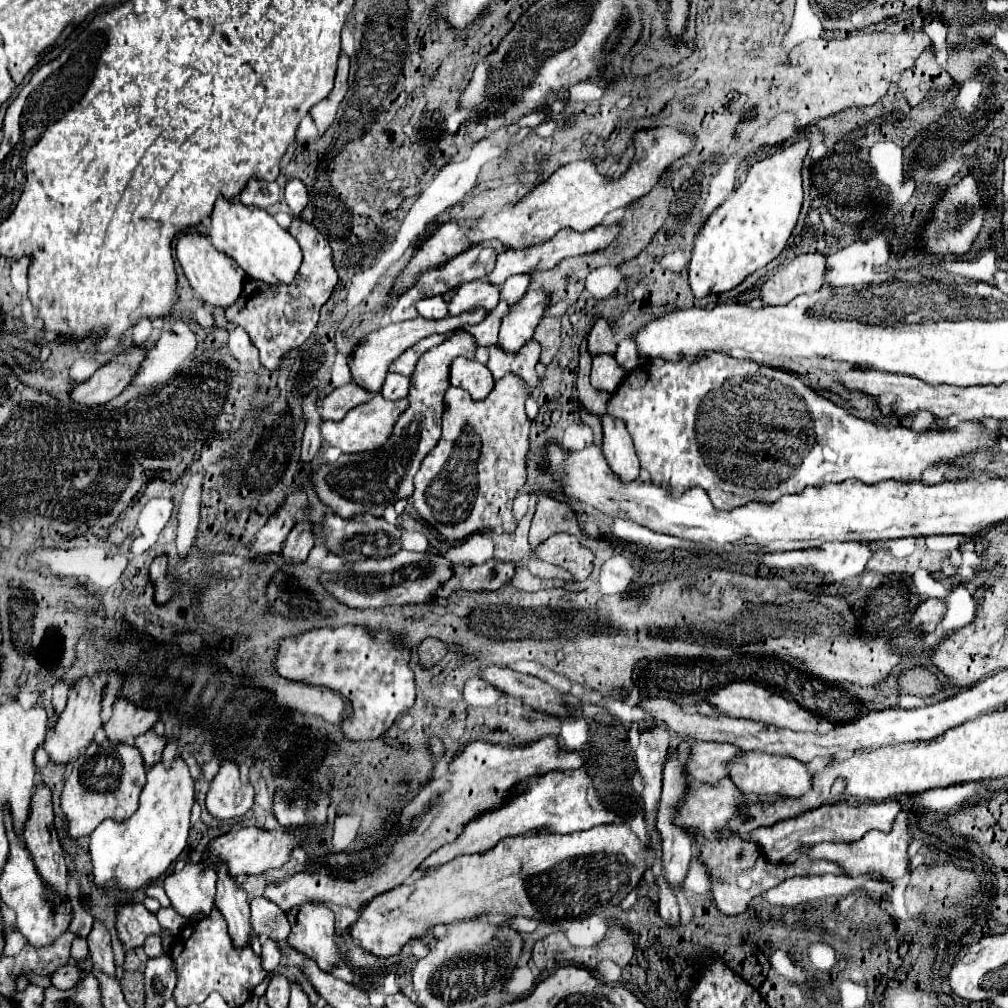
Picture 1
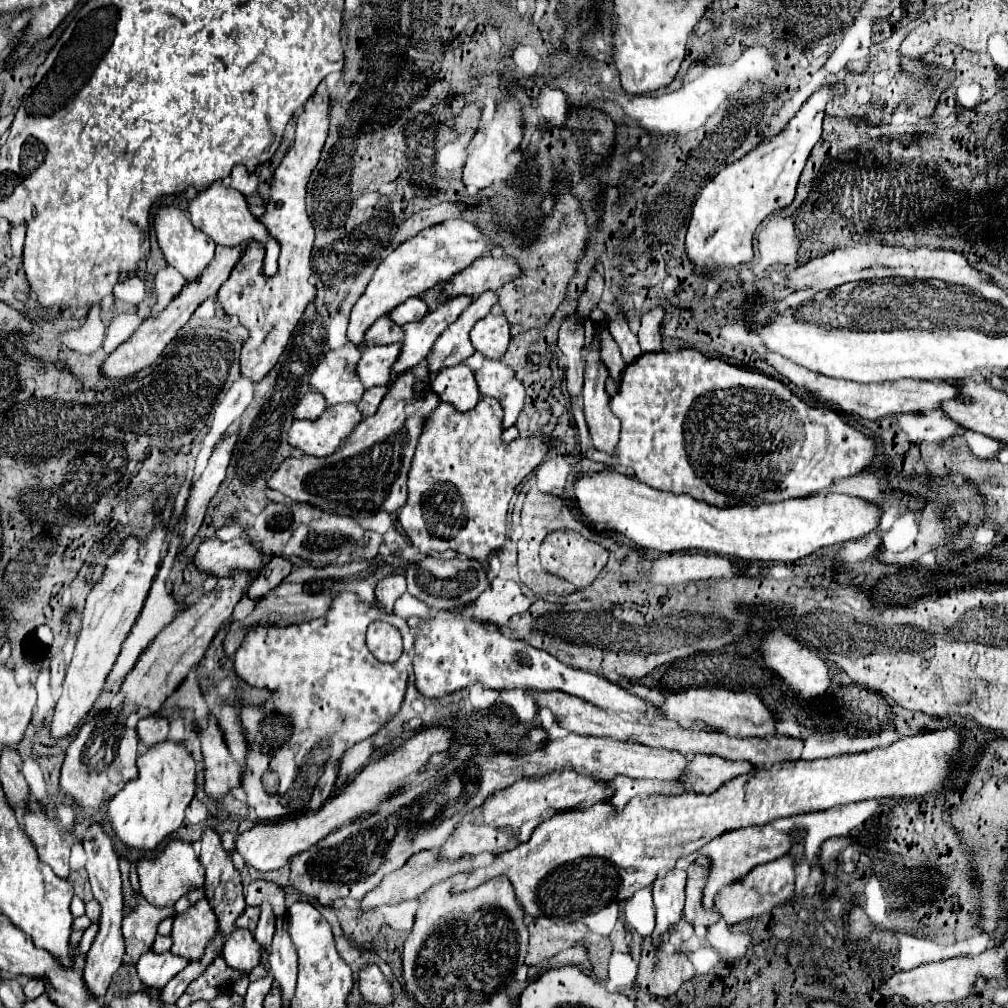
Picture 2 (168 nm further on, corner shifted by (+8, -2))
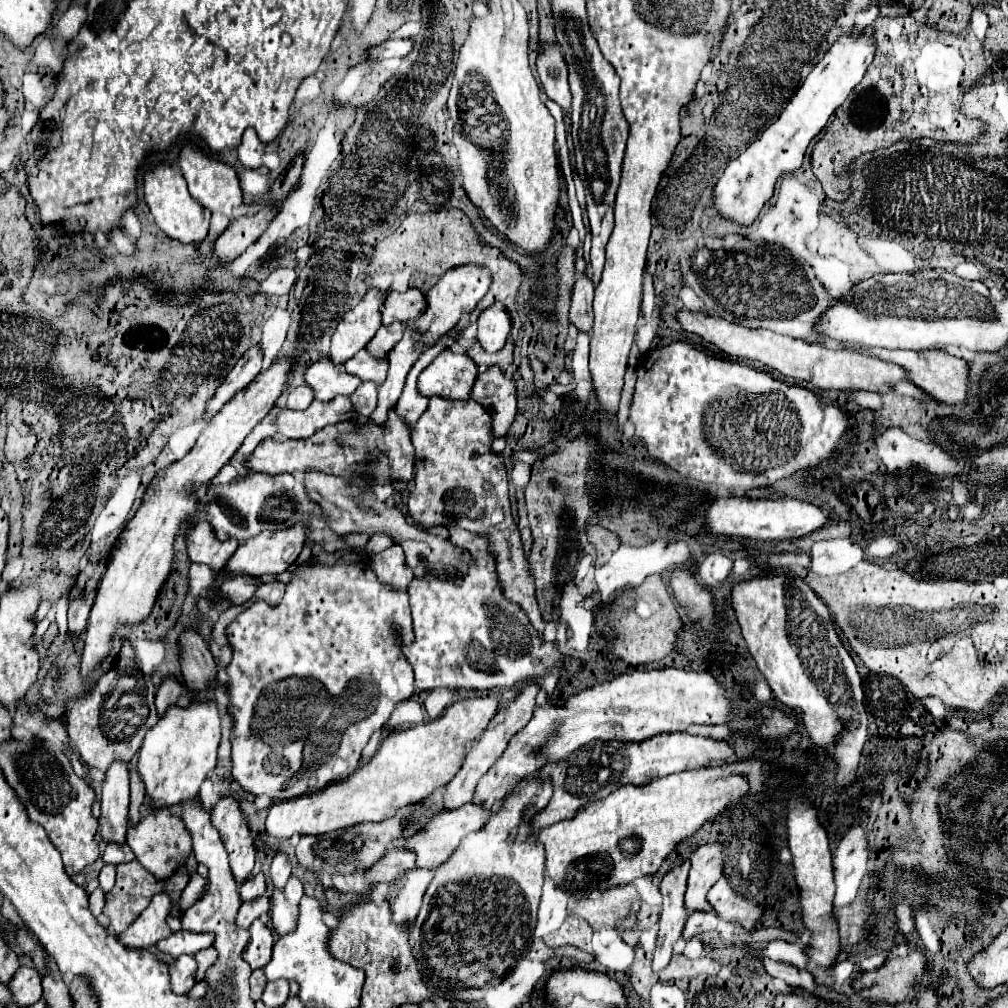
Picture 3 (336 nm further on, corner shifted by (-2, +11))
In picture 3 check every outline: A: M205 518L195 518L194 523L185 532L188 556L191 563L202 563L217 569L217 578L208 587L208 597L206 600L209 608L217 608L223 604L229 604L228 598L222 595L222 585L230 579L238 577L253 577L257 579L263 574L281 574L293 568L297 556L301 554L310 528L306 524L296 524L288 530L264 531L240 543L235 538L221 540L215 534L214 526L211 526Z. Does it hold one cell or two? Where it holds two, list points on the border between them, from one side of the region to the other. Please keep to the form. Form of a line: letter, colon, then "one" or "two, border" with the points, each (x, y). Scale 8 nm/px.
A: two, border (240, 543), (224, 565), (217, 569)

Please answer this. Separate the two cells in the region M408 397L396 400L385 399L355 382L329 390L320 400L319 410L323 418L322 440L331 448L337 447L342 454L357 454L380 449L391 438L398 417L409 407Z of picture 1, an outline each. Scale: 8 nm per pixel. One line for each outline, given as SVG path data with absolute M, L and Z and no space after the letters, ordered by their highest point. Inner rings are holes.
M355 382L329 390L320 400L319 410L323 420L341 421L351 409L363 405L376 393L367 391Z
M376 394L369 401L363 402L363 405L358 405L348 411L341 421L323 420L321 425L323 443L331 448L337 447L342 454L376 451L391 438L398 417L401 417L409 405L408 397L389 400L380 394Z

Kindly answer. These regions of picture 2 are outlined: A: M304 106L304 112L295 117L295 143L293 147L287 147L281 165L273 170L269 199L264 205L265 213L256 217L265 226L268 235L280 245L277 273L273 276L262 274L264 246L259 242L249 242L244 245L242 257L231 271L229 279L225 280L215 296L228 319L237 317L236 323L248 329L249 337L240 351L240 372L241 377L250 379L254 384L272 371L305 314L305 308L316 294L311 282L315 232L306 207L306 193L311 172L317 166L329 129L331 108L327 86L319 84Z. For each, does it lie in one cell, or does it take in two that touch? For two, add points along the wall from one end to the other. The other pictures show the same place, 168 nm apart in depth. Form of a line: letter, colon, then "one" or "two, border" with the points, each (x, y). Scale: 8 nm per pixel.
A: one

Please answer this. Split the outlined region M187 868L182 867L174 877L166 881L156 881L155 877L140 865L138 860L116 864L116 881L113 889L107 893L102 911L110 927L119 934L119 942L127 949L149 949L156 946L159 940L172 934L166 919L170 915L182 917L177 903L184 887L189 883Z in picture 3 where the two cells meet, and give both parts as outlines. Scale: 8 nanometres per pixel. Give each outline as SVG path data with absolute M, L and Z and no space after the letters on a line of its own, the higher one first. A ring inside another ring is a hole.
M136 859L129 863L116 864L115 885L105 897L102 915L108 919L110 927L120 934L127 930L127 927L139 917L139 914L141 914L143 910L146 910L149 903L151 903L153 896L163 892L170 894L174 899L170 915L182 917L180 909L177 908L177 903L181 891L183 891L184 887L189 883L189 879L190 877L186 867L182 867L182 869L180 869L178 873L175 873L174 877L171 877L171 879L166 881L156 881L156 878L152 877L152 874L149 873L147 869L144 869L143 865L140 865Z
M160 892L151 899L151 903L139 917L119 934L119 942L127 949L149 949L156 946L159 940L172 934L166 919L170 916L173 906L173 896Z

